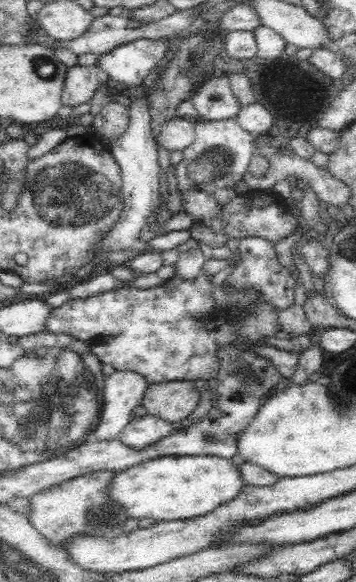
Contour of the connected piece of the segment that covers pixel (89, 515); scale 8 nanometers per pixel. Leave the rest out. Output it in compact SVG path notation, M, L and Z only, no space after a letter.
M93 471L67 479L54 487L29 497L30 511L27 518L38 533L53 545L63 546L68 539L80 535L113 538L113 527L125 525L129 515L107 495L114 471Z

